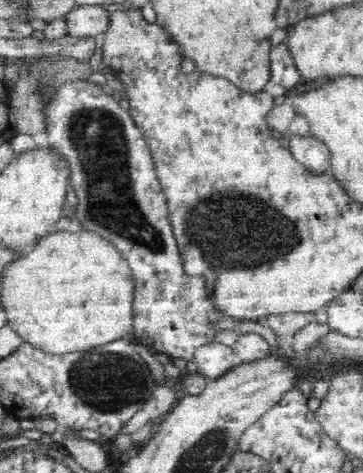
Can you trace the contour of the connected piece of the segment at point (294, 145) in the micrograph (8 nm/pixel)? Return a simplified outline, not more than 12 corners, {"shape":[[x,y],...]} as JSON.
{"shape":[[311,134],[291,135],[289,150],[315,175],[331,166],[331,151]]}

